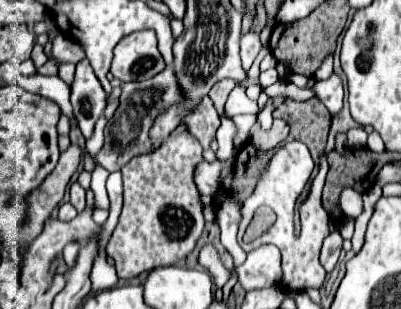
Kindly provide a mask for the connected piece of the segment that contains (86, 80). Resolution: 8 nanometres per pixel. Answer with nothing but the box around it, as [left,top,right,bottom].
[70,60,106,138]

